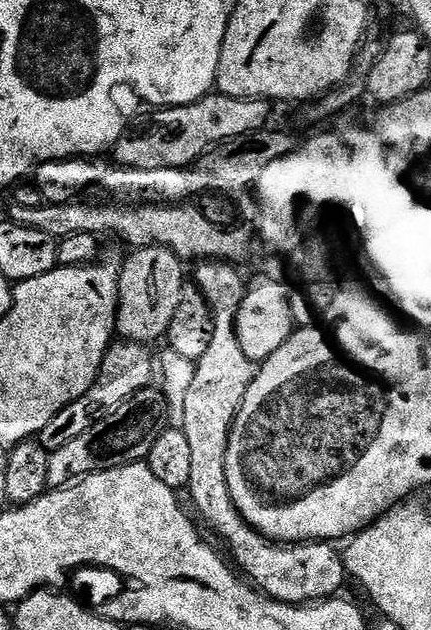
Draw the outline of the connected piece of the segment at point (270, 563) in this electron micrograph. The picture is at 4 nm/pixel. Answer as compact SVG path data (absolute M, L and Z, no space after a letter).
M203 260L195 270L194 285L205 296L211 309L213 332L205 356L195 363L193 385L185 399L183 432L190 447L190 477L186 493L191 493L194 513L211 525L211 530L227 545L226 553L237 567L238 573L260 594L290 606L306 606L326 602L338 595L343 581L349 575L343 564L342 553L330 542L300 542L276 544L254 530L237 512L231 502L229 486L225 480L225 452L229 448L231 425L245 400L249 384L257 373L256 363L241 352L237 344L235 321L248 283L229 262Z

